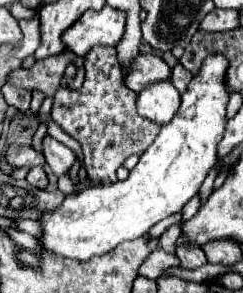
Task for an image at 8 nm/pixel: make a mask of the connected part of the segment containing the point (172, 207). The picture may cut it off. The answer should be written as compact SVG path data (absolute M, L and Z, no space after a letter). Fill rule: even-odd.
M209 54L197 76L181 94L181 106L169 126L163 126L155 142L141 154L139 164L129 172L125 182L91 184L81 192L65 196L59 208L41 214L39 224L43 234L37 238L37 250L19 250L21 266L39 270L43 254L87 262L93 256L107 254L117 244L135 240L169 214L181 212L183 206L199 192L205 176L217 160L217 146L227 128L227 68L225 54Z

